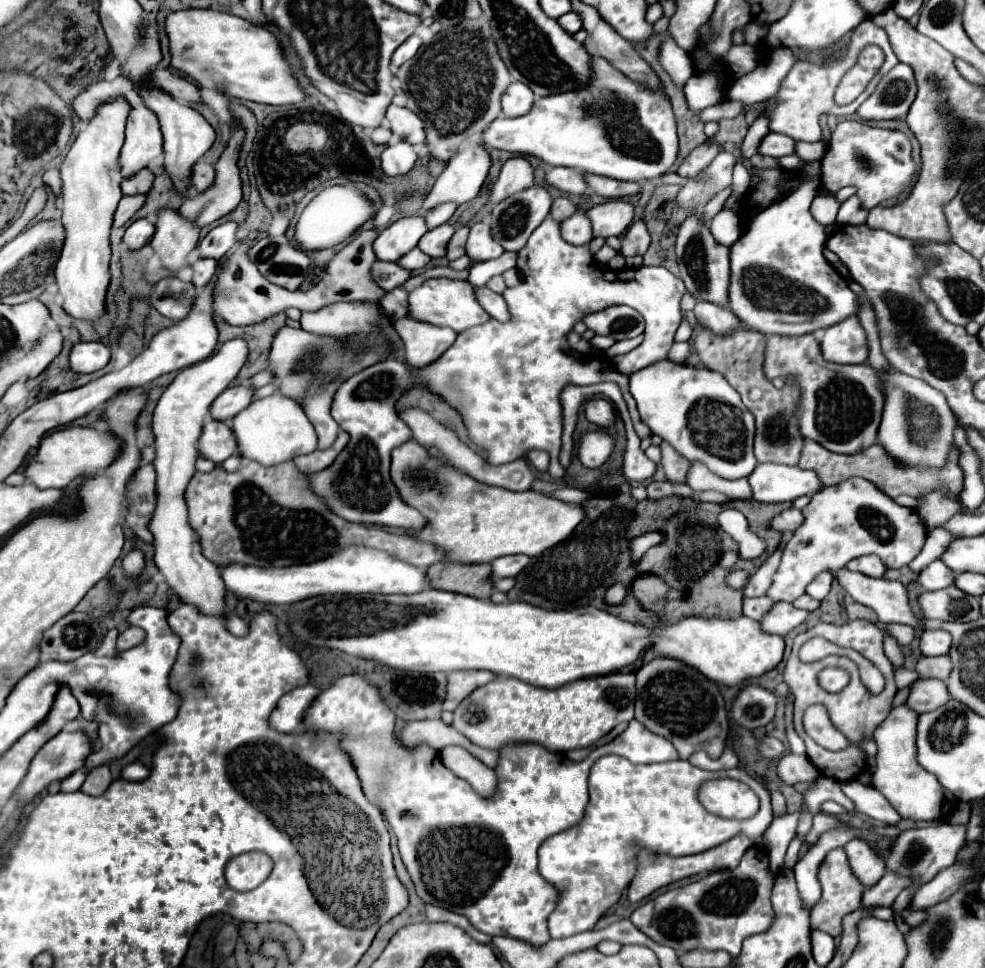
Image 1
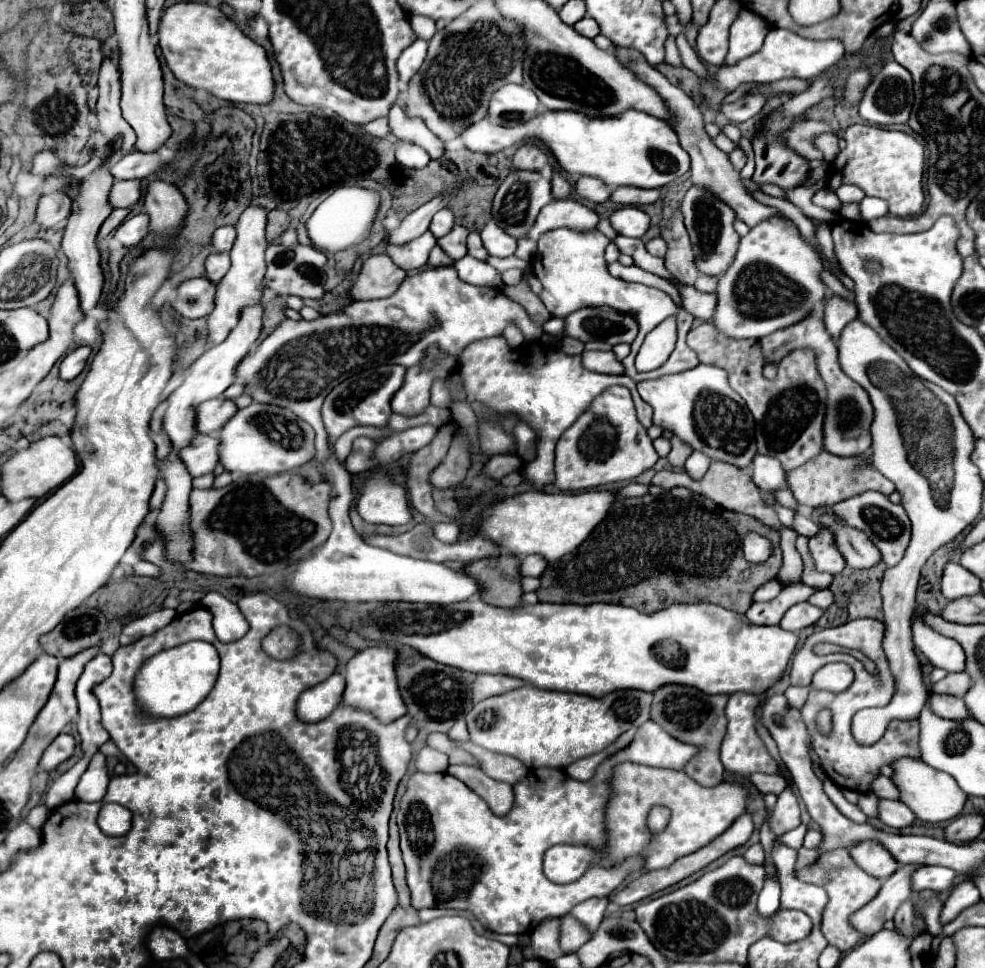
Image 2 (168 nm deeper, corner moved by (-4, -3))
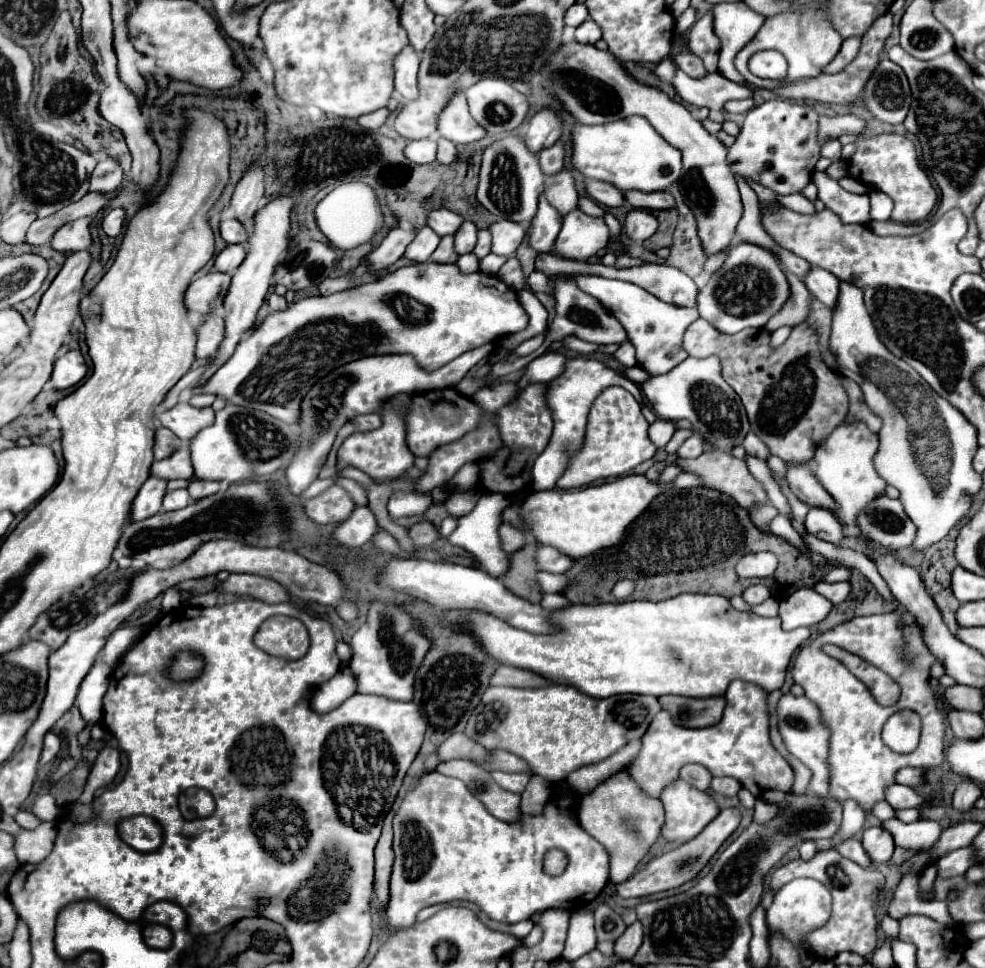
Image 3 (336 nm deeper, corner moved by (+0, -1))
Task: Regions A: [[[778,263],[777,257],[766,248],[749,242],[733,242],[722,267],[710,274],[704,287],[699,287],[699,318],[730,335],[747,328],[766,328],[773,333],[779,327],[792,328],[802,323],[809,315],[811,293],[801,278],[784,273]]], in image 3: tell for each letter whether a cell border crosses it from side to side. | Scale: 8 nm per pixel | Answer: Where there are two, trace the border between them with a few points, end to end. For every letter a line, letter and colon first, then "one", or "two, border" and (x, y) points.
A: two, border (785, 273), (789, 296), (765, 323), (765, 327)

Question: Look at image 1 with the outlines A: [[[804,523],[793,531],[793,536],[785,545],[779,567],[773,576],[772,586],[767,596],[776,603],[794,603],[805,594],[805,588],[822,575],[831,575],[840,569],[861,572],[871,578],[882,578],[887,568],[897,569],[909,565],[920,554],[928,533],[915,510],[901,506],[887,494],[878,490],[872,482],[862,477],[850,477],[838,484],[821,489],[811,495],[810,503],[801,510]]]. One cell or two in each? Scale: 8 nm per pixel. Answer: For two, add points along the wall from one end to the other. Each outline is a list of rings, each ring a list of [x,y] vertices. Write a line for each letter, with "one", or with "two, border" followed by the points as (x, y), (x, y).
A: two, border (845, 568), (854, 557), (874, 553), (879, 557), (886, 569)

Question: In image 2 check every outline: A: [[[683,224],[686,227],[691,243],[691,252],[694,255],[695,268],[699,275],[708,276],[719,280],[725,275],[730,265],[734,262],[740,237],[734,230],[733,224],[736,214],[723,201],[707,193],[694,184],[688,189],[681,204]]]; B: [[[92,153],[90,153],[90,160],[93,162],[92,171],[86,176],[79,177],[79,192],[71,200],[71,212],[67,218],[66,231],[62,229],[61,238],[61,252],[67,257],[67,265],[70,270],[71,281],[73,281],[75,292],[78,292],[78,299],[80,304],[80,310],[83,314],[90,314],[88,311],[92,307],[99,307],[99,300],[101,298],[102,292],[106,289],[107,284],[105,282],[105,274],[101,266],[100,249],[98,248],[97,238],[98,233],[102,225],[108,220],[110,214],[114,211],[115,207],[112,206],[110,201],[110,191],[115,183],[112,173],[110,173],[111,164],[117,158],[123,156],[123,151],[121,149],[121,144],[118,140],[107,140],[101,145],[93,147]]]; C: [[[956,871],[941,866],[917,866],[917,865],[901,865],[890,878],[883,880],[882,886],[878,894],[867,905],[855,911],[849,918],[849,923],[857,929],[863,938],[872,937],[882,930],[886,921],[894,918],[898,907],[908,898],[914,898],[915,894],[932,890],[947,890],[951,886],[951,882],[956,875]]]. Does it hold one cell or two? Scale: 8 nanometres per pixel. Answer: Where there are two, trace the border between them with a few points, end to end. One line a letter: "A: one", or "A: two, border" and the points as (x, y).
A: one
B: one
C: two, border (919, 868), (913, 869), (909, 875), (909, 886), (915, 893)

